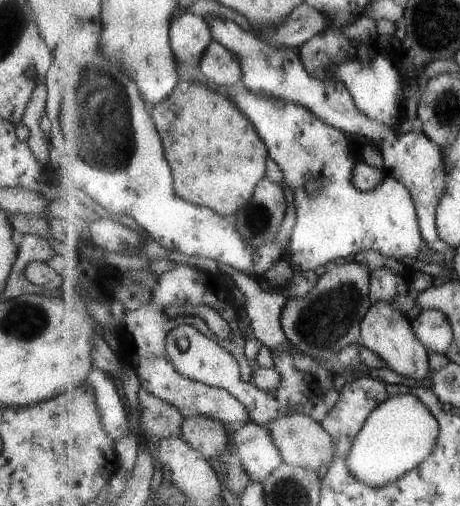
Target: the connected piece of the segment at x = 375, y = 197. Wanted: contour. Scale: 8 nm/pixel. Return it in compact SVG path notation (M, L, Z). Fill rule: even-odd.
M212 86L212 89L215 91L219 91L224 95L227 95L231 100L247 115L247 118L251 119L251 122L255 123L263 142L266 143L268 152L270 154L270 158L279 166L280 170L283 172L285 182L287 186L292 189L293 192L293 204L296 206L296 214L297 214L297 222L294 226L294 232L292 234L289 246L289 252L287 254L287 260L294 271L321 271L325 267L329 267L333 260L339 260L339 258L343 258L343 260L347 261L351 258L355 258L357 254L363 252L364 250L372 250L381 253L383 256L389 257L390 259L395 259L401 261L402 263L407 260L407 258L413 258L413 260L420 260L424 263L433 263L433 254L435 251L426 243L426 239L423 238L422 230L420 229L420 222L418 219L418 214L416 211L416 206L414 203L414 198L411 196L411 191L402 183L399 182L399 179L388 177L383 184L379 185L375 188L374 191L360 191L358 186L355 186L354 183L354 170L357 166L357 157L358 151L354 149L354 142L350 141L350 138L347 137L347 142L345 142L345 133L341 132L338 128L331 128L331 125L328 125L326 122L323 122L317 116L307 110L305 107L296 105L295 103L284 101L278 98L271 98L270 96L265 96L264 94L256 93L255 91L249 90L247 87L236 88L216 88ZM315 177L323 177L326 181L322 186L322 194L321 197L318 195L317 197L312 197L307 194L306 182L309 182L312 178Z

